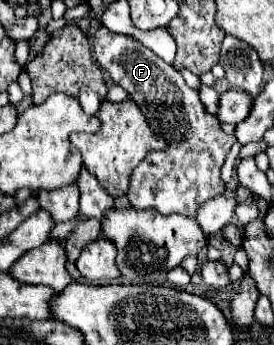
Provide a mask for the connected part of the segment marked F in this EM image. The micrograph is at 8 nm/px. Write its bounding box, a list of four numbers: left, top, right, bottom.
[93,26,235,216]

